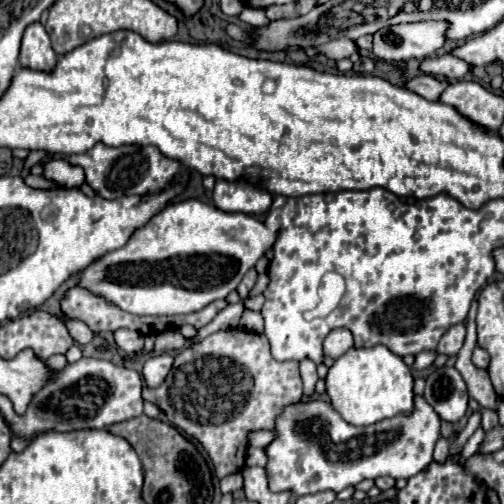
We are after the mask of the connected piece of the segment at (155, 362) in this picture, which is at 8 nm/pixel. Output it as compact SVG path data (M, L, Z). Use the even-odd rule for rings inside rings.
M154 354L144 362L142 374L144 374L144 380L146 380L148 388L156 388L164 382L166 374L172 368L172 362L174 362L174 358L170 354Z

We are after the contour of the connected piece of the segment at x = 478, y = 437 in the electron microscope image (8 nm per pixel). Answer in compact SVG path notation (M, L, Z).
M480 426L475 433L469 438L467 443L463 446L460 457L460 464L464 464L464 462L475 454L479 448L480 443L483 441L485 437L485 431Z

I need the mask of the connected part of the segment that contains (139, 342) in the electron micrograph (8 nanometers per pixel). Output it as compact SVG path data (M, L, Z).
M124 328L116 330L114 332L114 342L116 346L126 352L126 354L134 354L134 352L140 352L142 346L144 346L144 336L138 334L138 332L128 332Z

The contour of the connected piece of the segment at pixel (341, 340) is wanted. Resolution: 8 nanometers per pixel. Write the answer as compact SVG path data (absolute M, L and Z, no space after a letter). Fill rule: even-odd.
M336 328L324 340L324 354L328 354L330 358L338 358L352 346L354 346L352 332L348 332L348 328Z

